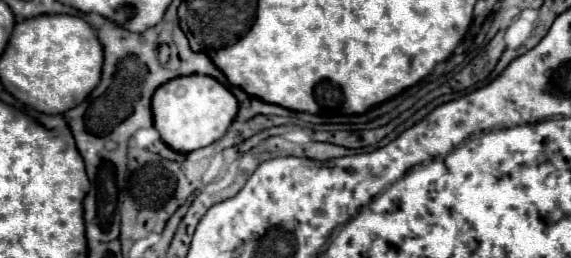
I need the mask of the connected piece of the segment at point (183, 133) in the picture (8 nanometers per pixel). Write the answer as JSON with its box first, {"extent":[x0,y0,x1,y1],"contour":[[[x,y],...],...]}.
{"extent":[152,74,238,154],"contour":[[[190,74],[162,84],[152,96],[152,116],[160,138],[176,152],[188,154],[192,150],[210,146],[220,140],[238,112],[236,96],[210,76]]]}

